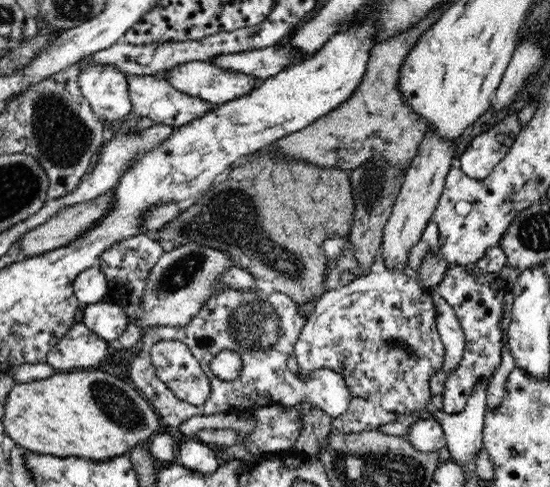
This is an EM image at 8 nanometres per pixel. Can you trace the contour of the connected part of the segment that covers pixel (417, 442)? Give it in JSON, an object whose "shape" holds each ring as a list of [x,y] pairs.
{"shape":[[[419,419],[414,422],[406,435],[417,451],[432,453],[445,447],[445,433],[436,419]]]}

